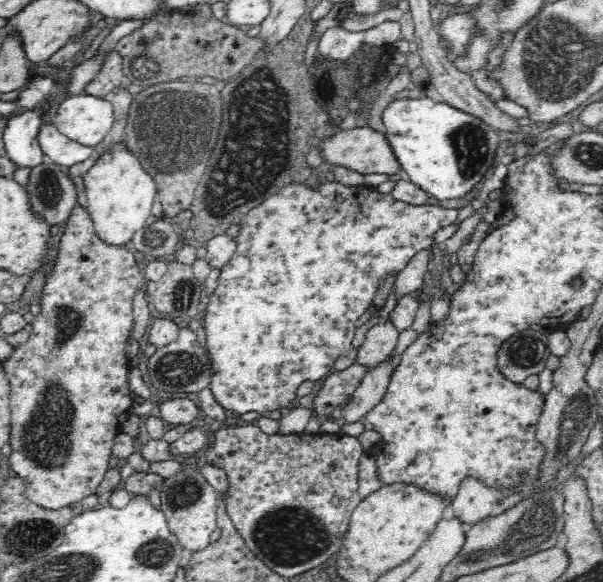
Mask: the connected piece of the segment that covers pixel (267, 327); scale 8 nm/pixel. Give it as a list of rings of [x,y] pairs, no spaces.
[[[338,180],[319,182],[317,189],[303,183],[290,183],[282,187],[278,193],[270,195],[266,201],[262,201],[258,207],[250,209],[239,221],[240,233],[236,235],[236,249],[228,263],[220,269],[218,287],[209,295],[205,316],[205,334],[207,352],[212,364],[212,377],[210,379],[210,391],[216,401],[226,411],[245,414],[255,411],[262,415],[267,411],[274,411],[287,407],[288,404],[298,399],[296,391],[300,383],[304,381],[316,381],[332,371],[334,361],[340,356],[346,356],[354,350],[352,339],[356,331],[358,319],[372,307],[374,295],[382,281],[391,273],[403,271],[408,262],[422,250],[431,250],[434,247],[434,233],[442,227],[453,224],[456,221],[458,210],[444,209],[434,205],[411,205],[395,199],[391,194],[379,193],[374,186],[365,184],[346,186]]]

